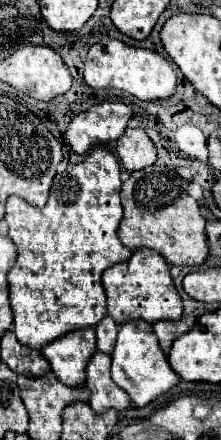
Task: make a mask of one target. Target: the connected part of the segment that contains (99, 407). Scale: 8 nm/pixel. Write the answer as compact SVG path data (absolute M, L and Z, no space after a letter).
M96 352L86 370L86 388L90 390L90 408L96 414L102 414L110 408L126 410L130 406L130 398L122 388L118 388L110 378L110 356Z

